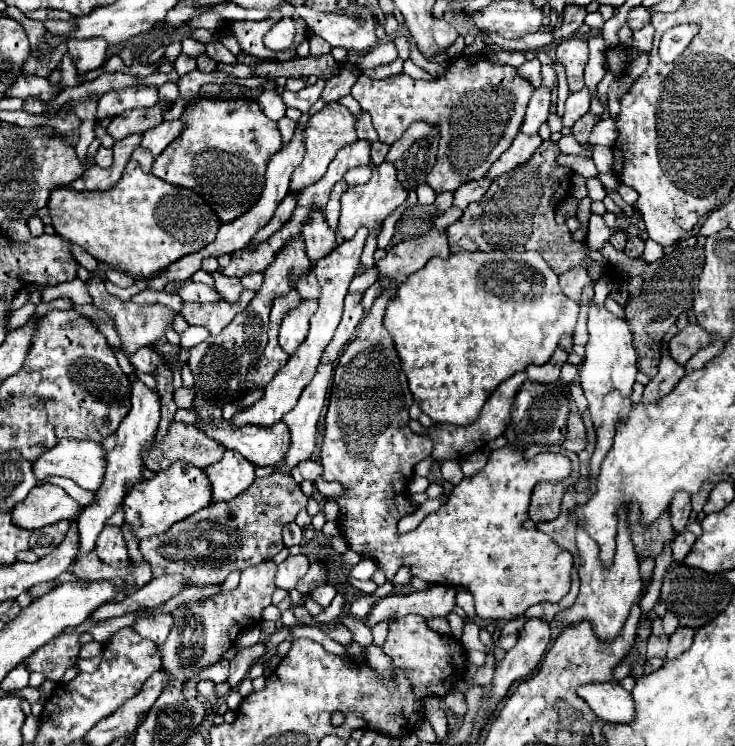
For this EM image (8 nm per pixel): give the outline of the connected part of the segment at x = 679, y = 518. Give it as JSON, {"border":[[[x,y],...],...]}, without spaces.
{"border":[[[676,491],[672,503],[670,503],[670,517],[672,527],[676,533],[682,533],[686,527],[686,521],[690,517],[690,495],[684,491]]]}

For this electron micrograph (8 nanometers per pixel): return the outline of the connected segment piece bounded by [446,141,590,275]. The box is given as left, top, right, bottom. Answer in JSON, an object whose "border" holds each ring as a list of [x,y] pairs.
{"border":[[[542,141],[530,161],[512,169],[512,173],[498,177],[486,195],[478,203],[472,203],[468,209],[464,209],[464,215],[446,229],[450,251],[538,251],[556,275],[578,265],[588,267],[590,257],[586,247],[578,241],[572,241],[566,225],[558,225],[554,221],[558,201],[570,195],[572,177],[572,169],[558,165],[558,155],[558,143]]]}

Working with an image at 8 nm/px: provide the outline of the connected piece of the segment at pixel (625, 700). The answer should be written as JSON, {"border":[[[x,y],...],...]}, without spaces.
{"border":[[[616,681],[588,683],[588,685],[582,685],[576,693],[588,703],[588,707],[602,721],[610,721],[610,723],[634,721],[632,695]]]}

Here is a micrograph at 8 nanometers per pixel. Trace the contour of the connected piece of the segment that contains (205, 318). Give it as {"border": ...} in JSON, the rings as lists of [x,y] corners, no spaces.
{"border":[[[246,291],[244,297],[240,297],[240,301],[236,301],[236,305],[228,305],[228,301],[220,301],[220,303],[184,303],[182,309],[182,317],[188,321],[188,325],[202,325],[208,327],[208,331],[212,335],[218,335],[220,329],[224,329],[240,311],[244,311],[248,307],[248,303],[252,301],[256,293],[254,291]]]}

